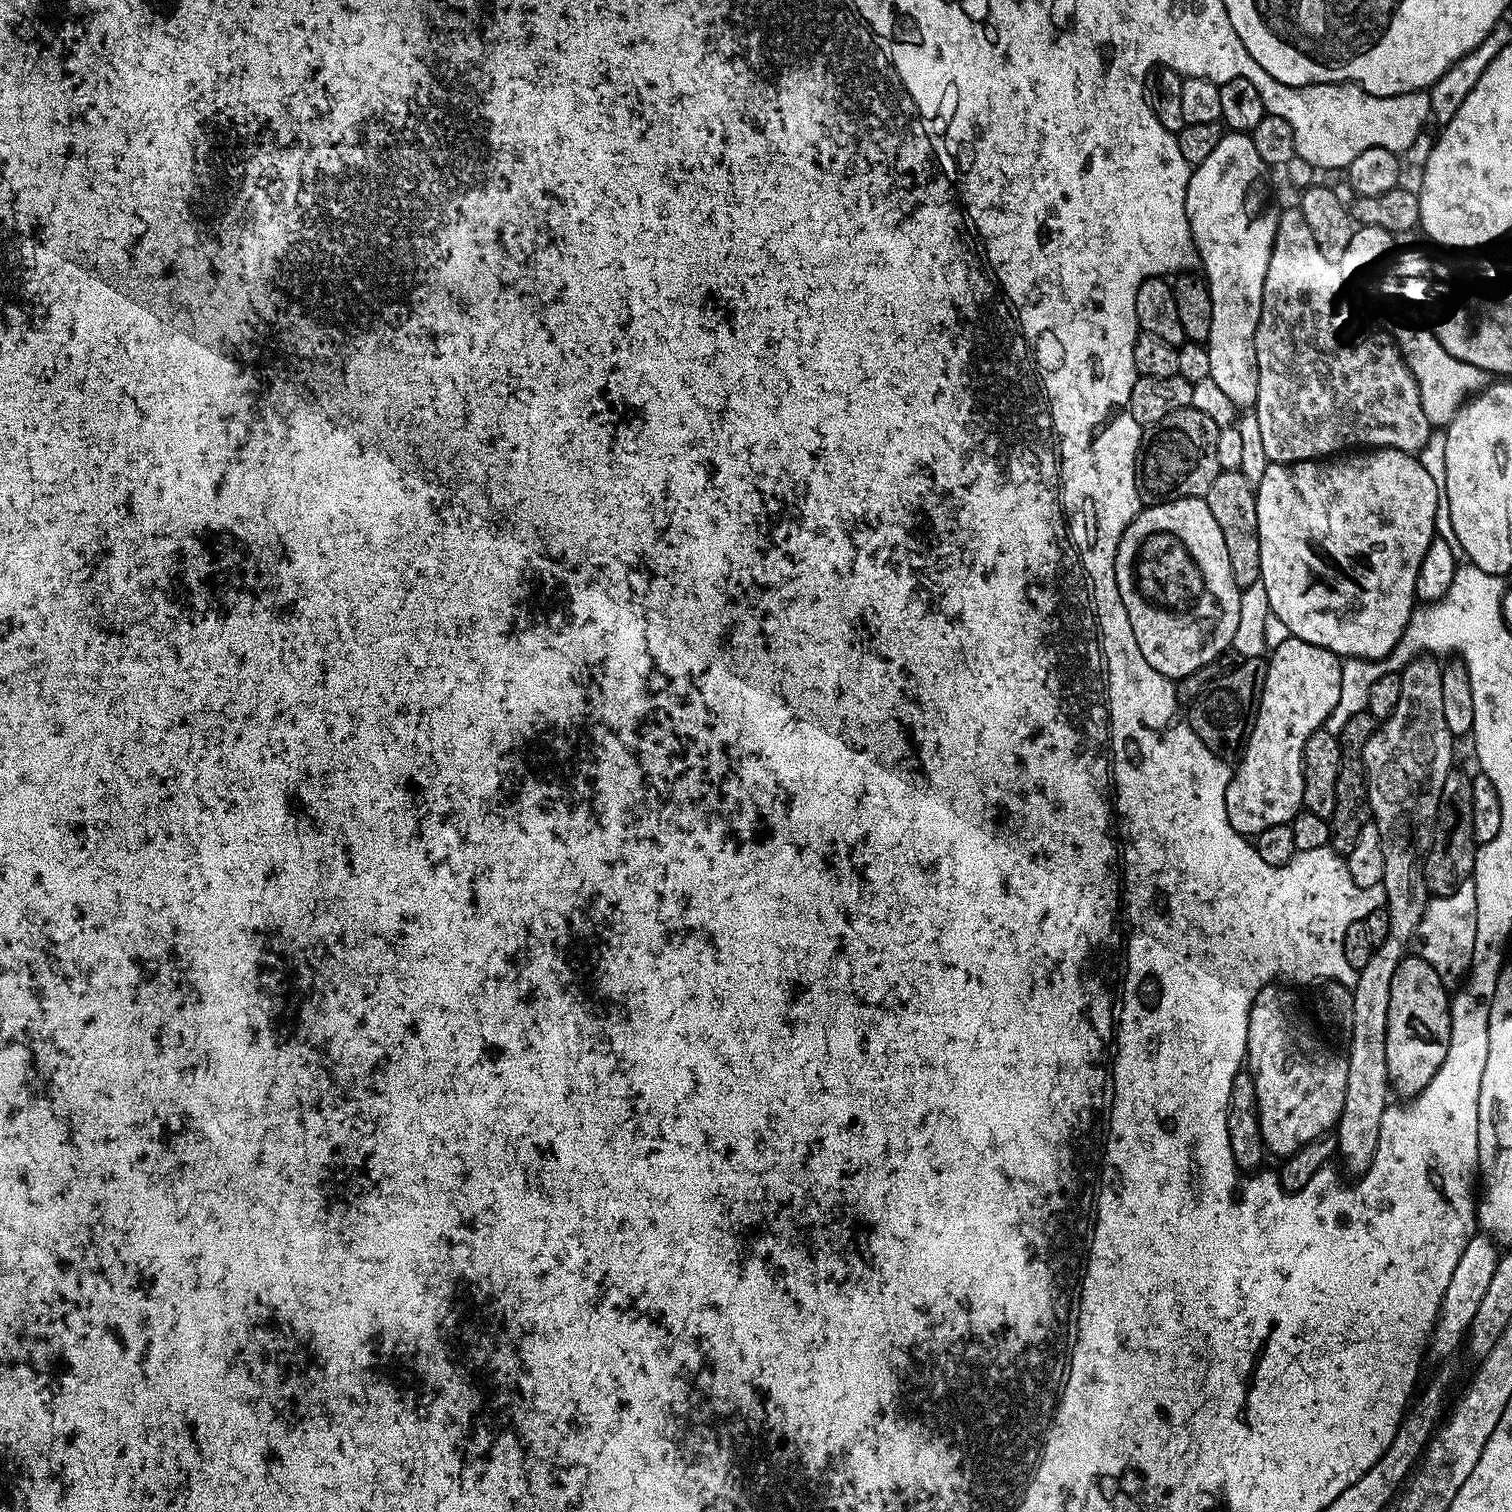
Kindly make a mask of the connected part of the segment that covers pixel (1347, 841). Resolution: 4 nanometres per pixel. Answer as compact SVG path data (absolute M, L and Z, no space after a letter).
M1366 710L1354 714L1346 726L1338 733L1340 742L1340 769L1338 770L1338 784L1334 786L1336 801L1332 815L1330 847L1335 852L1347 854L1354 850L1358 842L1358 830L1369 823L1372 807L1368 801L1368 778L1364 775L1364 747L1366 742L1376 733L1378 722Z

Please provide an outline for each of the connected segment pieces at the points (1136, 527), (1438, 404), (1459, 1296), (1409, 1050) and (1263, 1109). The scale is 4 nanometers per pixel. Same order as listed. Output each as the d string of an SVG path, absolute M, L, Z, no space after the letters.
M1195 496L1141 507L1118 542L1116 581L1130 630L1134 630L1134 642L1138 642L1142 658L1158 674L1169 678L1185 676L1220 660L1223 652L1232 648L1242 590L1234 582L1230 550L1226 550L1226 538L1222 538L1222 530L1214 522L1214 514L1210 514L1207 499Z
M1404 324L1394 332L1396 345L1404 355L1406 366L1414 374L1414 382L1418 382L1418 394L1422 398L1422 410L1428 423L1433 426L1447 426L1454 414L1462 405L1468 403L1477 392L1483 392L1490 383L1490 374L1478 366L1470 366L1470 362L1462 362L1454 358L1438 342L1431 327L1419 328L1416 324Z
M1487 1234L1473 1235L1466 1242L1466 1250L1462 1250L1462 1258L1458 1258L1458 1266L1454 1266L1454 1274L1450 1277L1450 1286L1446 1286L1446 1294L1442 1296L1436 1324L1433 1326L1430 1352L1436 1356L1448 1356L1468 1335L1468 1328L1474 1322L1474 1314L1478 1314L1478 1306L1482 1297L1490 1287L1490 1278L1494 1278L1494 1270L1498 1259L1498 1244Z
M1418 954L1405 955L1398 970L1394 970L1394 978L1390 982L1390 1008L1388 1025L1386 1026L1386 1070L1390 1088L1400 1098L1414 1098L1438 1074L1438 1066L1446 1058L1446 1050L1450 1046L1450 1030L1452 1029L1452 1013L1450 1011L1450 992L1438 978L1434 966L1426 962Z
M1273 982L1264 985L1258 998L1250 1001L1248 1009L1248 1055L1246 1071L1254 1080L1254 1094L1258 1102L1258 1118L1262 1126L1264 1147L1279 1158L1294 1155L1307 1143L1331 1133L1340 1121L1346 1102L1347 1059L1320 1041L1320 1036L1308 1025L1306 1017L1296 1005L1296 996L1287 987Z

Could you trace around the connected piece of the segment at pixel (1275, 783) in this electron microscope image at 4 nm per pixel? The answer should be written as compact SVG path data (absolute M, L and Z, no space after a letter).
M1290 636L1280 646L1271 649L1270 655L1267 657L1267 662L1266 682L1262 690L1262 698L1258 706L1254 730L1250 734L1248 745L1244 747L1244 755L1240 757L1238 763L1235 765L1230 782L1226 786L1226 818L1230 822L1230 826L1234 826L1234 830L1238 834L1249 838L1254 838L1262 830L1270 830L1270 826L1291 824L1295 816L1302 811L1304 806L1304 747L1306 746L1306 738L1310 738L1310 734L1314 734L1323 729L1324 723L1328 721L1330 710L1334 710L1334 705L1338 703L1338 693L1342 691L1341 657L1335 656L1333 652L1326 650L1322 646L1314 646L1310 642L1302 642L1297 636Z

